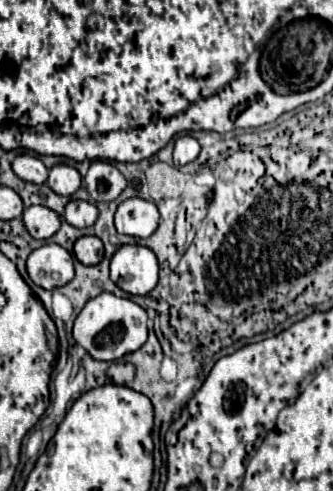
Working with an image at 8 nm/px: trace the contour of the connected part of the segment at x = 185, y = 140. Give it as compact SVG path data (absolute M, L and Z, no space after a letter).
M182 135L176 139L174 143L174 165L180 167L180 165L186 165L190 161L194 161L200 153L200 145L194 137L190 135Z

